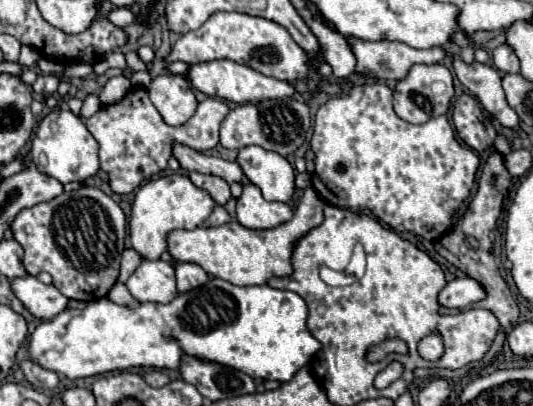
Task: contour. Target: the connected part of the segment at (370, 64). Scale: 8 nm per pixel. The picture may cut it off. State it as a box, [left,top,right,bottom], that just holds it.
[348,40,444,80]

